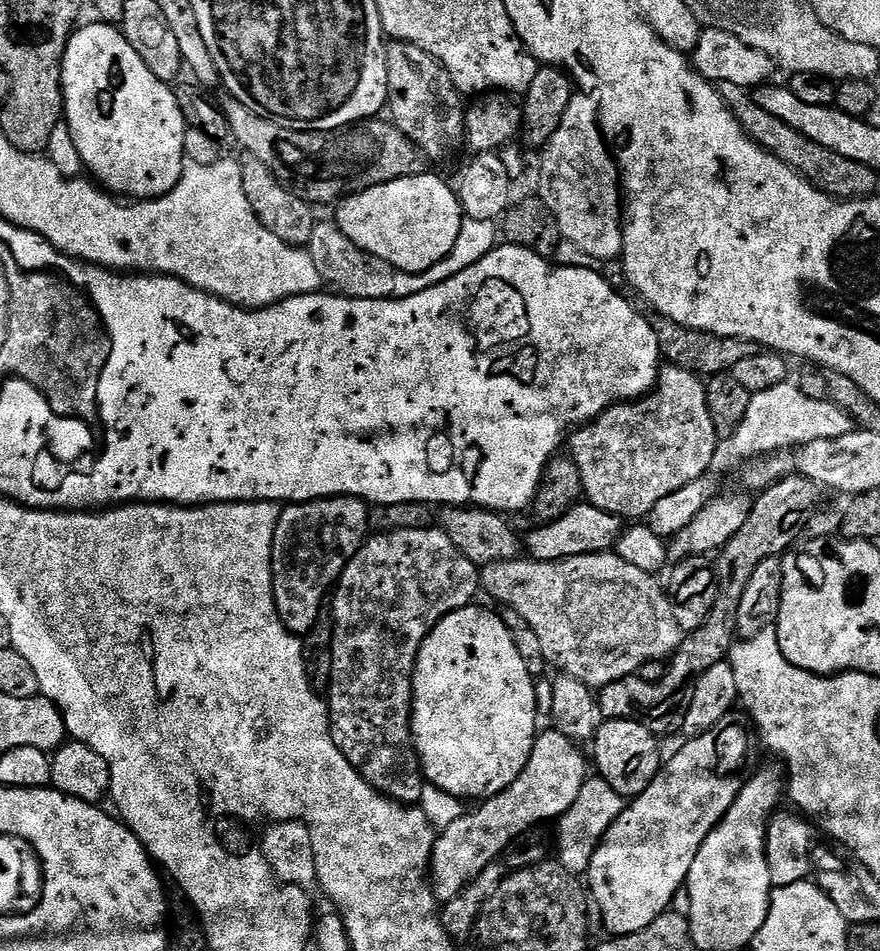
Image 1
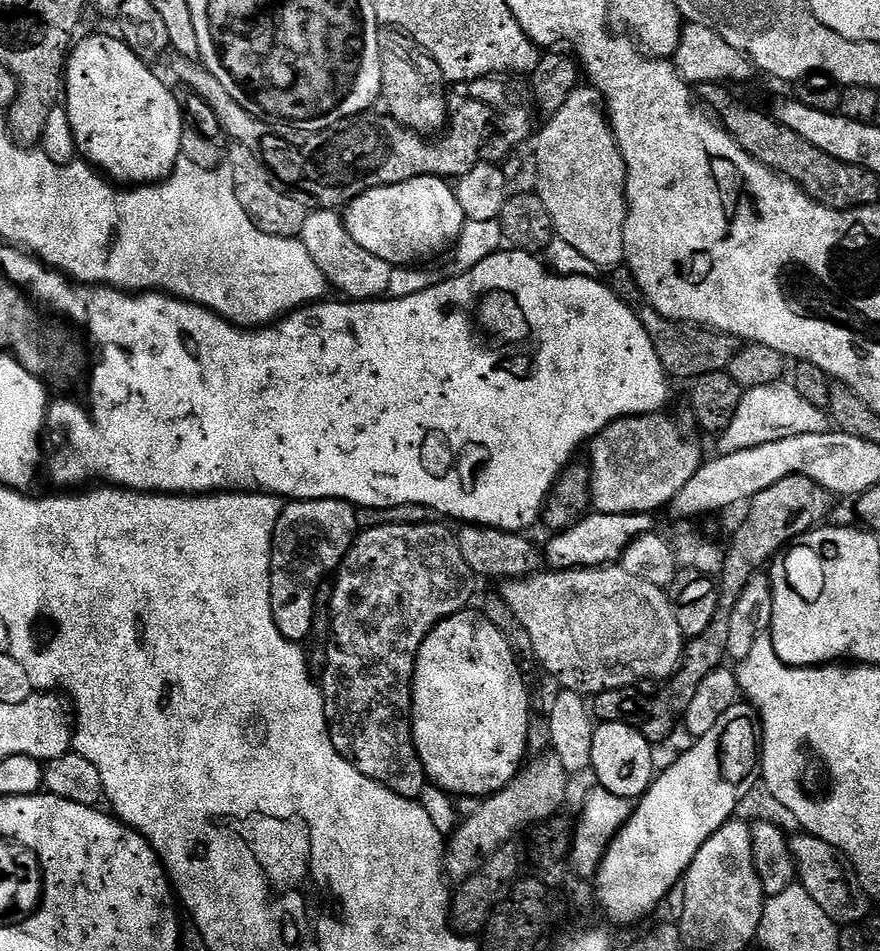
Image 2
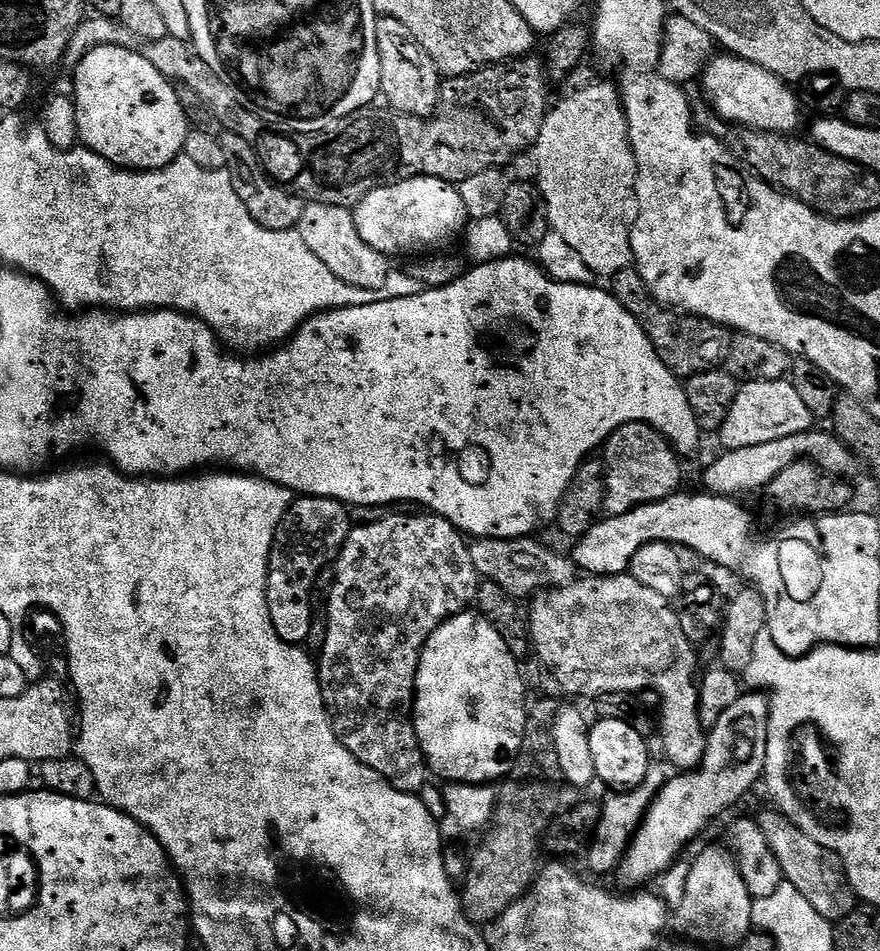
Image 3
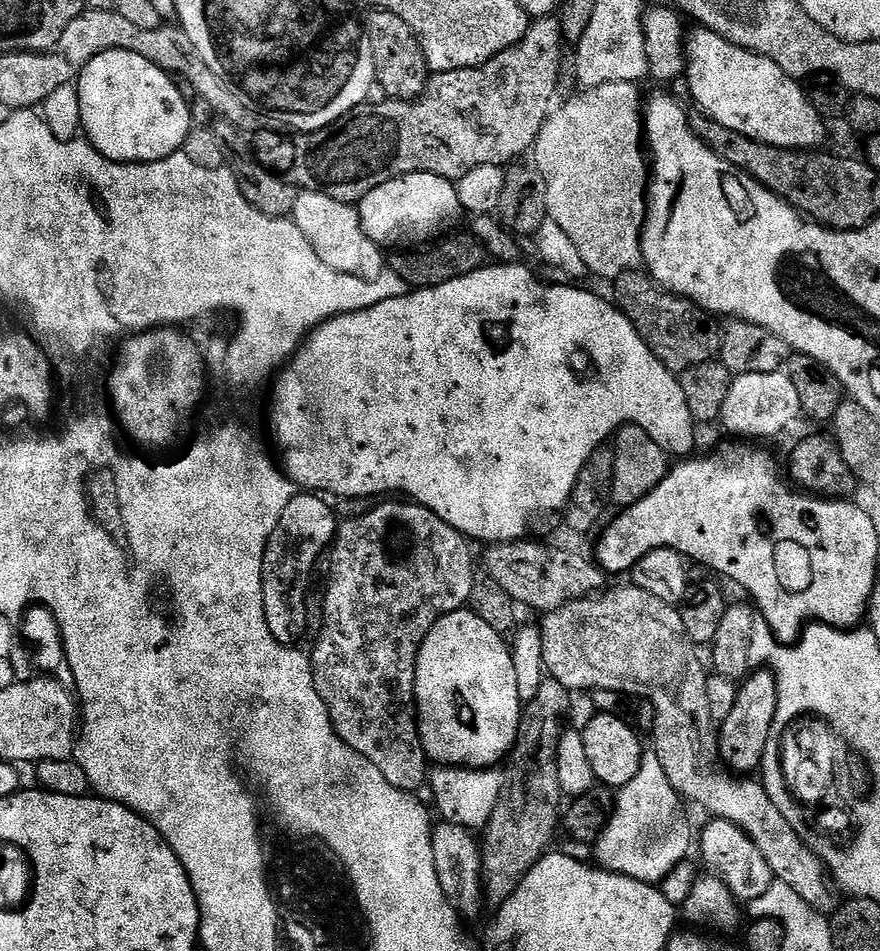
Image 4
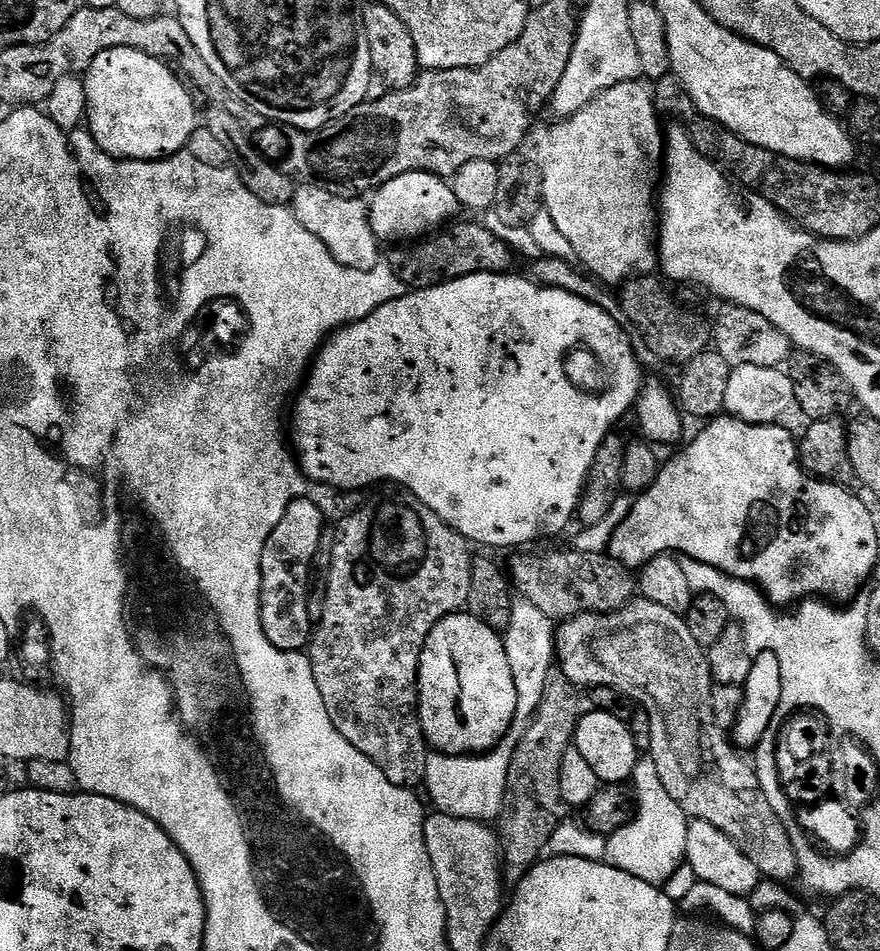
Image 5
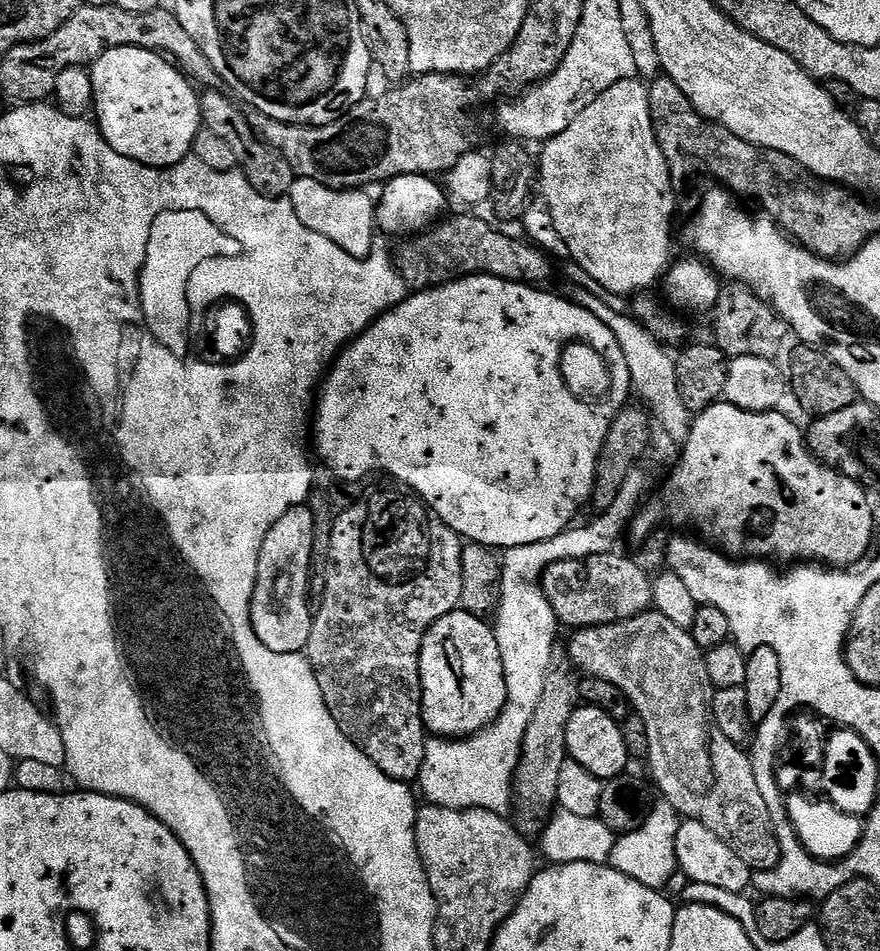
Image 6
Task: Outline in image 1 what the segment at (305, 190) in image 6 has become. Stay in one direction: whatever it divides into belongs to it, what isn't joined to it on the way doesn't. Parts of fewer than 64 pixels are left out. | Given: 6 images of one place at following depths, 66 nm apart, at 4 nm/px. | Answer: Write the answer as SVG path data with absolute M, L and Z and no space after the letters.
M317 222L306 250L310 258L314 258L314 266L318 266L321 281L333 293L355 300L391 300L396 296L396 268L390 266L390 262L382 262L382 258L374 258L374 254L354 246L335 222Z

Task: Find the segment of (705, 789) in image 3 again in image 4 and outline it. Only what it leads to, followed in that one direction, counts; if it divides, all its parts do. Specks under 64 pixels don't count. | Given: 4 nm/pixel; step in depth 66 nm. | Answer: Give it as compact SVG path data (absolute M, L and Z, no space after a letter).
M771 670L765 672L753 671L739 685L734 702L734 710L726 714L726 718L718 724L718 743L720 758L728 764L733 773L752 774L764 763L766 742L770 738L770 730L774 726L774 714L778 710L778 686L776 673Z

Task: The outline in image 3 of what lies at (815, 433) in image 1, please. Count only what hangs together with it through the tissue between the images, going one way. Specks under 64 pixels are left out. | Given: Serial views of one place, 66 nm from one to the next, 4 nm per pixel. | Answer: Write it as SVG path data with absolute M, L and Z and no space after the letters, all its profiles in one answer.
M787 379L758 382L750 380L739 385L734 406L724 425L720 427L718 439L725 449L762 446L762 442L774 442L774 438L786 438L799 432L807 432L813 427L814 417L806 410L798 390Z

